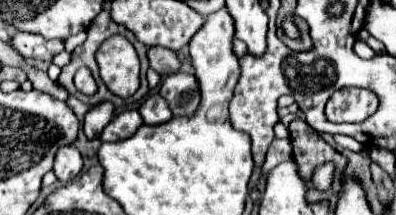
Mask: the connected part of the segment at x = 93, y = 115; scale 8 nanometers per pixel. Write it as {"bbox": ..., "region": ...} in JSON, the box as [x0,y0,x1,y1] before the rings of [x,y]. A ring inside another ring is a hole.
{"bbox":[83,102,115,140],"region":[[[99,102],[97,106],[93,106],[93,108],[85,114],[85,124],[83,124],[85,136],[87,136],[89,140],[97,138],[99,132],[111,122],[113,112],[115,112],[115,106],[113,106],[111,102]]]}

